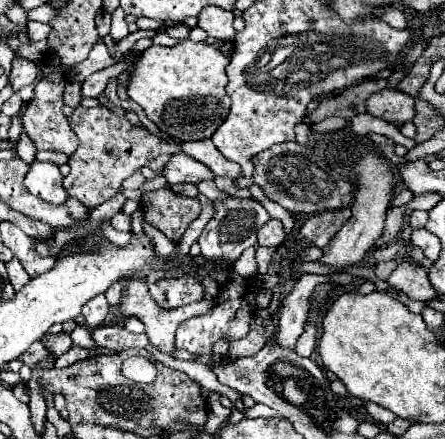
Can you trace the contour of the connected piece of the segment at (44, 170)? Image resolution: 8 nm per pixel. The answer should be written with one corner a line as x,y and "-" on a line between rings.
33,161
25,177
25,187
29,189
29,193
49,203
67,201
67,193
61,183
63,183
63,175
59,171
59,165
49,163
49,161

